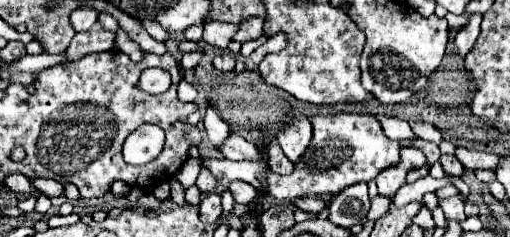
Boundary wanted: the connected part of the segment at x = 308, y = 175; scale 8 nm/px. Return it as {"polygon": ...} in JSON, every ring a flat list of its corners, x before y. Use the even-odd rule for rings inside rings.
{"polygon":[[338,114,338,116,314,116,310,118,314,126,314,140,308,146,302,162,296,164,290,176,280,176,280,186,284,190,270,190,270,174,266,176,264,192,276,200,294,200,300,196,322,196,338,194,340,190,354,186,358,182,374,180,382,170,392,168,400,162,400,142,390,140,380,122,374,116,360,114],[318,140,328,140,328,146,320,146]]}

